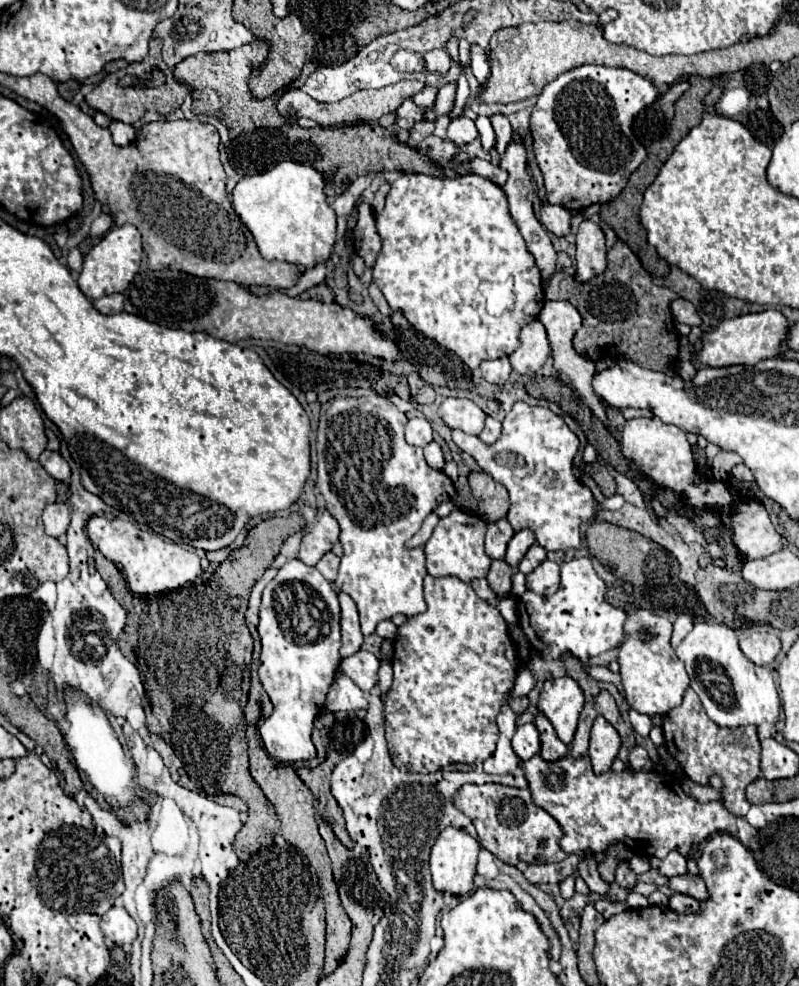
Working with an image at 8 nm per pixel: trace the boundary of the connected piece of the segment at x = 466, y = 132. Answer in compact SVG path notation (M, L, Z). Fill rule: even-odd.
M457 117L449 123L449 129L447 129L447 137L457 145L457 147L463 147L471 141L477 139L477 127L471 119L467 117Z

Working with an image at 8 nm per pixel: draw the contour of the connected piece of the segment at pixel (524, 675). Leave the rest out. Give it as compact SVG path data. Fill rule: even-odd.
M521 667L519 675L517 675L517 679L515 679L515 685L513 685L513 689L511 689L511 695L513 695L513 697L525 697L525 695L533 689L533 685L535 685L535 679L533 679L531 671L529 671L527 667Z

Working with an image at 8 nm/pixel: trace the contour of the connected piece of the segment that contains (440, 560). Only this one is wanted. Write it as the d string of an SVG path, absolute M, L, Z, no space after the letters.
M455 509L449 517L439 519L437 527L433 529L429 541L425 543L425 559L427 559L427 571L433 577L447 577L447 575L455 575L461 581L469 583L475 577L487 577L491 559L485 555L483 551L483 541L485 541L485 529L487 523L481 521L481 517L467 515L461 513L459 509Z

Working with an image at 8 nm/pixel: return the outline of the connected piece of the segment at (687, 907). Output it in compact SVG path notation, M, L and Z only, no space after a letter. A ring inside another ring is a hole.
M673 893L669 897L669 907L677 913L695 913L697 911L697 899L693 899L691 895Z

